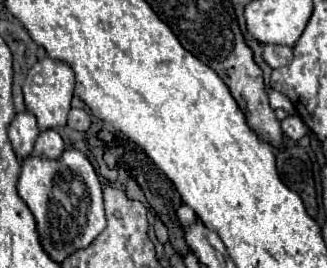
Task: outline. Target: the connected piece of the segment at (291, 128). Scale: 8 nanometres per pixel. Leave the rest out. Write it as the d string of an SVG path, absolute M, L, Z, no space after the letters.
M288 115L288 117L282 121L282 131L284 131L290 139L298 141L302 135L308 133L308 127L306 127L306 123L304 123L298 115Z

